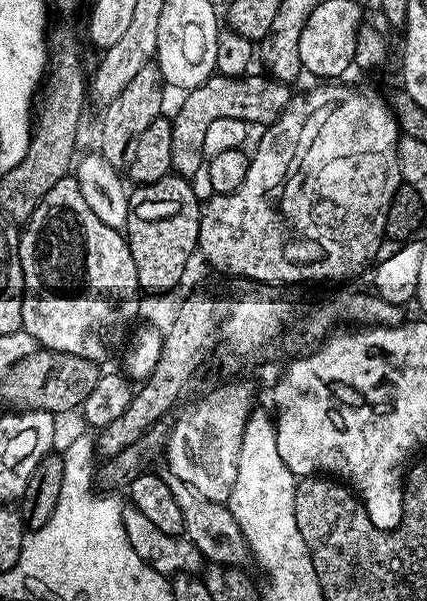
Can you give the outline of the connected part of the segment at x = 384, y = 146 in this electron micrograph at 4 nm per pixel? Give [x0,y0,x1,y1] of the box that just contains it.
[198,81,401,283]

